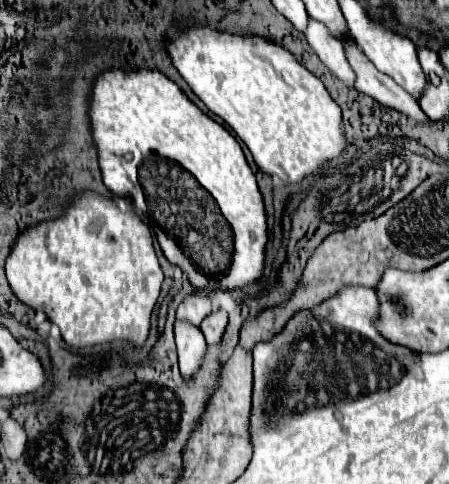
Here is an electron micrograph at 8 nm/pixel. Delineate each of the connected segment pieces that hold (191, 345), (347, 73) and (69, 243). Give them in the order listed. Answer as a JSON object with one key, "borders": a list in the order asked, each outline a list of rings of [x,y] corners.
{"borders":[[[[178,320],[174,324],[174,334],[176,334],[176,346],[178,346],[180,374],[184,380],[192,380],[194,374],[200,370],[206,354],[204,336],[198,328]]],[[[310,18],[310,24],[306,28],[306,40],[310,44],[310,48],[318,54],[320,62],[340,80],[344,82],[348,88],[354,88],[356,82],[356,74],[350,70],[352,66],[348,64],[344,46],[340,40],[332,38],[330,32],[326,30],[324,24],[316,22]]],[[[94,192],[80,194],[60,220],[42,222],[24,230],[6,260],[6,278],[18,300],[34,312],[42,308],[46,318],[60,328],[64,342],[74,350],[110,344],[116,338],[132,344],[132,348],[142,348],[150,336],[152,312],[164,282],[152,246],[152,234],[130,202],[128,210],[122,210],[116,198],[104,198]]]]}

